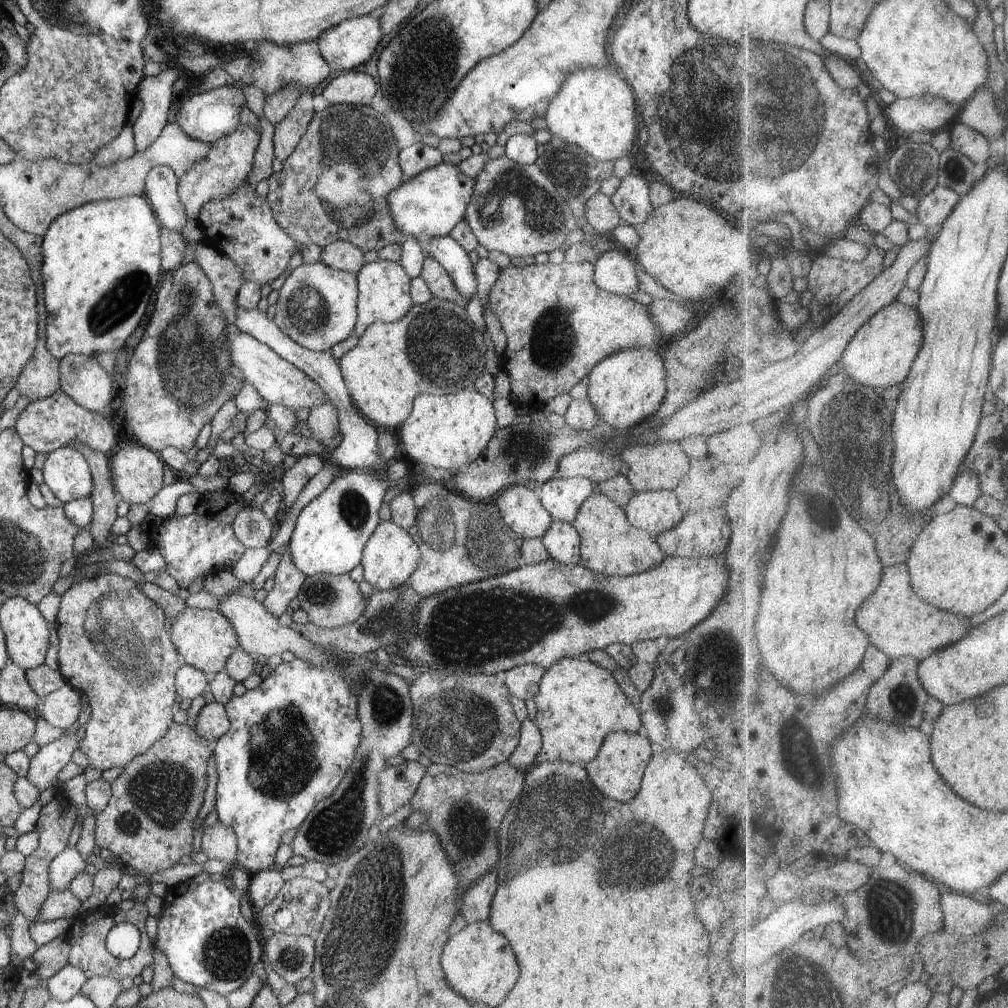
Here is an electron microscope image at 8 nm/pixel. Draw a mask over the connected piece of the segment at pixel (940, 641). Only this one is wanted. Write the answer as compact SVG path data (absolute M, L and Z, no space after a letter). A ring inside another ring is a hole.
M908 563L885 568L882 587L878 588L876 596L866 600L866 606L858 612L858 624L866 628L875 646L894 659L914 656L921 662L944 648L966 640L974 628L970 620L970 616L941 610L921 598L914 589Z

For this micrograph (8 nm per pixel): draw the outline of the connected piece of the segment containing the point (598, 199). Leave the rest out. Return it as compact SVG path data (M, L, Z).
M602 193L592 196L586 202L586 220L589 230L602 237L607 237L610 230L622 224L610 197Z

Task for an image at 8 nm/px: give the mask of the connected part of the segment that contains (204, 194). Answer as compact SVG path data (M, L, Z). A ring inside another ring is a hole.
M239 123L234 132L214 140L204 159L194 162L182 178L177 178L178 196L188 219L196 219L202 211L202 206L208 200L226 198L230 192L234 192L234 188L240 186L248 178L248 174L252 171L253 157L259 144L260 135L261 133L256 127Z

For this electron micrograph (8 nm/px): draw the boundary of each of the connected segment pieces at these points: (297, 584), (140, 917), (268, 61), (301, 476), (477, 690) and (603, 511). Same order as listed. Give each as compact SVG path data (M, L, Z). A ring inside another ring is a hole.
M284 546L286 550L282 552L282 560L276 570L274 578L274 588L268 592L264 598L264 604L276 617L286 613L290 602L298 597L298 592L305 580L305 575L296 569L292 561L290 546Z
M135 902L135 907L126 911L122 911L119 907L105 906L91 913L80 913L66 934L66 938L68 942L70 942L68 963L82 970L87 980L96 976L104 976L114 978L114 980L121 982L126 977L134 979L136 976L141 976L141 972L144 968L153 964L154 961L155 948L149 940L146 929L148 916L149 913L146 904L140 904L140 902ZM124 923L136 926L141 933L139 950L130 959L115 958L106 947L106 940L110 930L112 930L114 926Z
M264 40L263 42L256 42L255 46L255 63L252 64L252 69L246 75L245 80L258 86L266 94L266 97L272 96L274 92L278 92L280 88L290 86L290 84L302 88L303 93L312 91L332 74L330 66L321 56L316 41L281 46Z
M314 454L303 456L295 463L293 468L288 468L284 474L279 473L280 481L283 484L285 505L288 510L296 502L298 495L307 482L318 474L324 465L324 457Z
M423 670L409 684L413 705L412 743L430 762L458 768L461 772L480 773L508 761L520 741L521 723L516 718L510 694L496 675L444 674Z
M595 492L584 500L572 526L581 539L579 565L591 572L624 577L655 568L665 558L654 536L632 526L624 507L618 506L600 492Z

